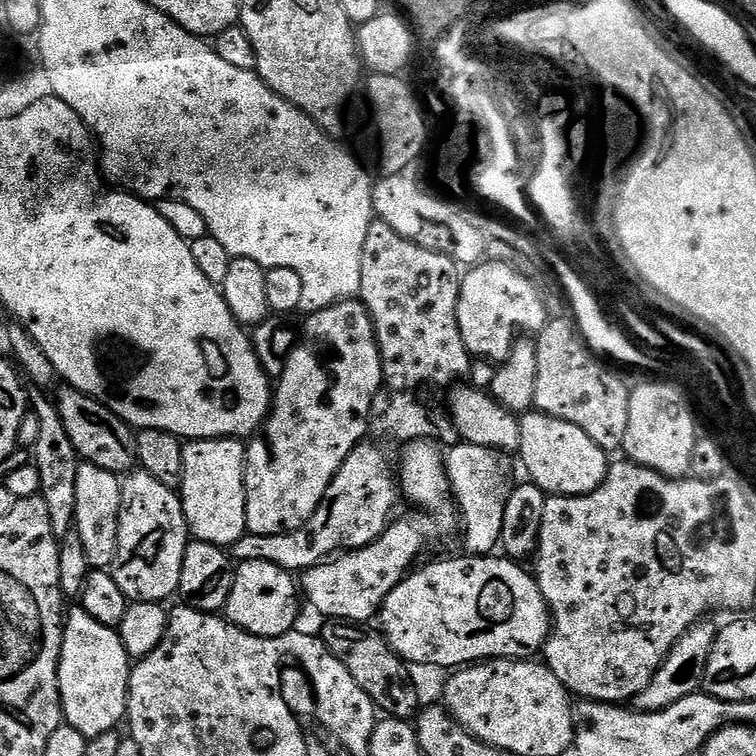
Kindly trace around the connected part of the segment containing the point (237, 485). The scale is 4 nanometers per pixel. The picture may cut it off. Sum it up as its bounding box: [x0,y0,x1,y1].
[178,439,248,550]

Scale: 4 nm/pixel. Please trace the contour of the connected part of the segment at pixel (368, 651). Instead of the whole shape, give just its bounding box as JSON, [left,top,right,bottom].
[322,619,422,721]

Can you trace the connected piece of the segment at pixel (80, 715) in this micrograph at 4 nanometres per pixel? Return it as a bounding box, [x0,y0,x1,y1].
[60,606,130,738]

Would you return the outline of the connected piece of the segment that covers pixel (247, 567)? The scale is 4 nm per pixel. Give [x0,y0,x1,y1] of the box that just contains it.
[223,562,302,636]

